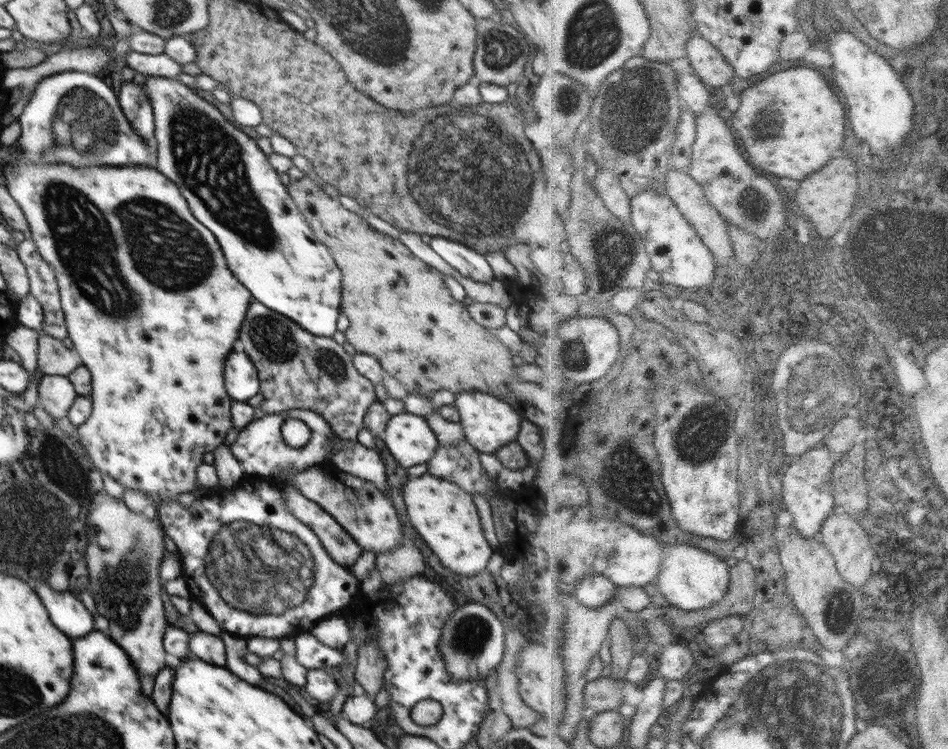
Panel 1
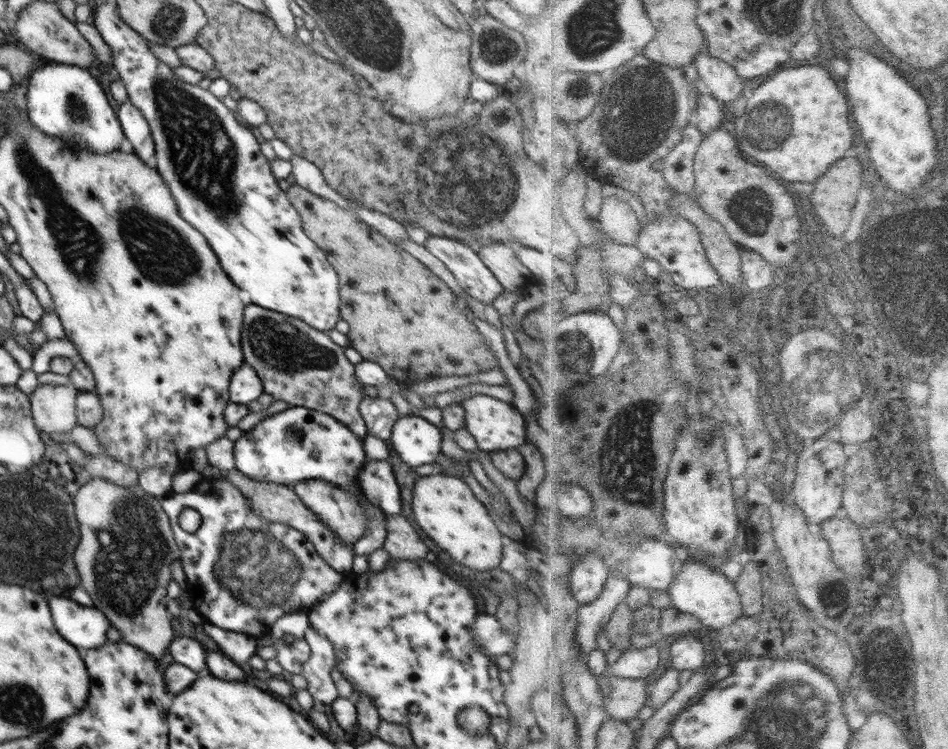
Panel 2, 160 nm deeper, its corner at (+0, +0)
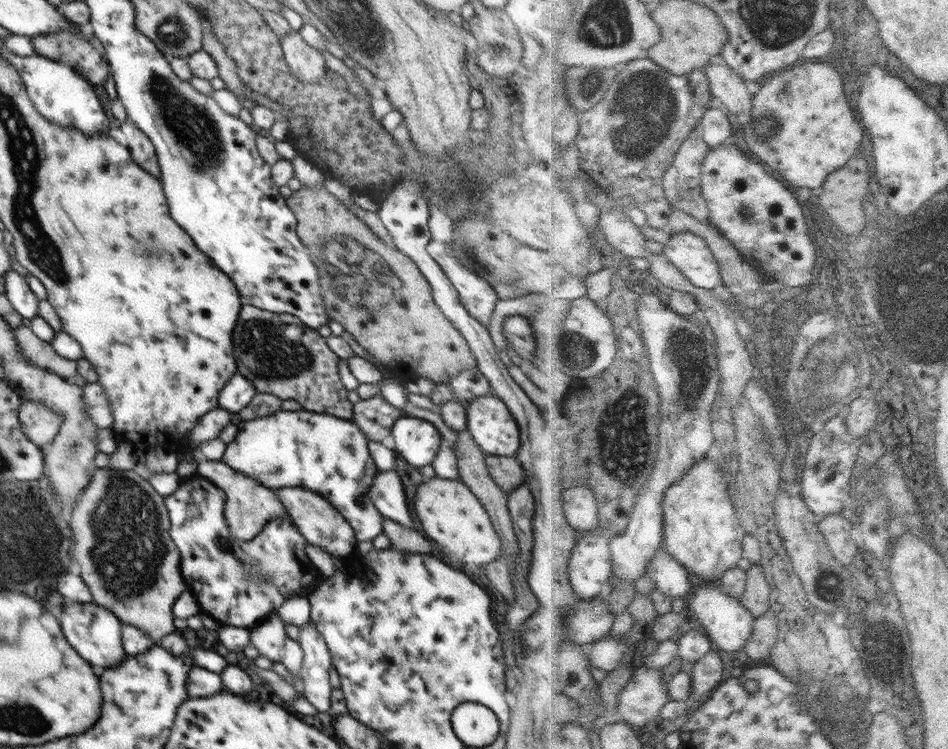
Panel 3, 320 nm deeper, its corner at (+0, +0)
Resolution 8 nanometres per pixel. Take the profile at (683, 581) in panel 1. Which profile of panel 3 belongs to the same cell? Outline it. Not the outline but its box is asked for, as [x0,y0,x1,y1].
[688,586,757,653]

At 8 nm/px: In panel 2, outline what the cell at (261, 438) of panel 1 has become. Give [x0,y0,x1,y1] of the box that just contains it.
[234,406,387,556]

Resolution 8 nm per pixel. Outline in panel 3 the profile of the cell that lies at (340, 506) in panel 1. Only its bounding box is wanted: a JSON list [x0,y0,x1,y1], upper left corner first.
[275,486,358,559]

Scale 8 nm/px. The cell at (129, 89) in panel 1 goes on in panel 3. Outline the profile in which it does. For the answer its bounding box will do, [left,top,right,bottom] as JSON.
[120,120,159,179]

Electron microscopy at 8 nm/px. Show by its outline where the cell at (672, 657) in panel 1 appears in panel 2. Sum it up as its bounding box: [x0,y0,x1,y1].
[673,634,706,671]

